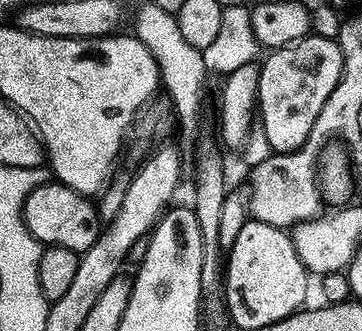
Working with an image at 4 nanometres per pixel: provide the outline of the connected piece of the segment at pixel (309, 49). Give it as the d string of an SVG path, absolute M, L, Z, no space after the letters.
M307 35L280 49L271 50L267 56L260 65L258 117L262 119L270 149L277 153L290 153L300 149L311 128L309 118L300 121L299 109L318 110L330 95L334 95L344 70L342 51L339 40Z

